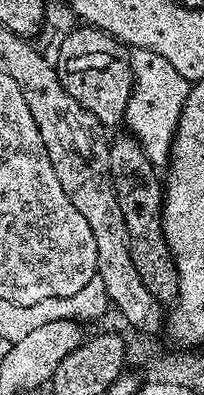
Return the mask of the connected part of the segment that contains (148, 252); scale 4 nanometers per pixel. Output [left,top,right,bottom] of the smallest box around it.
[109,136,179,304]

